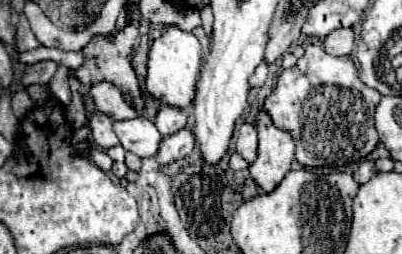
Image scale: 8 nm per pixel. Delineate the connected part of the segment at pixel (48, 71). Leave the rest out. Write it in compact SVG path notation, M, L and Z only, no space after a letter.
M41 61L35 65L29 65L25 75L23 75L23 83L25 85L33 85L33 83L49 83L51 77L57 71L57 63L55 61Z

